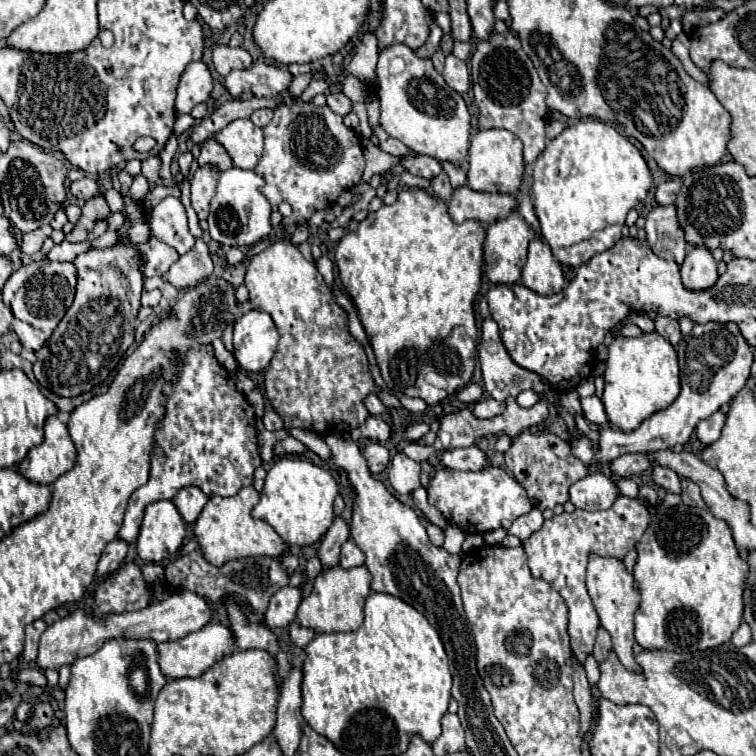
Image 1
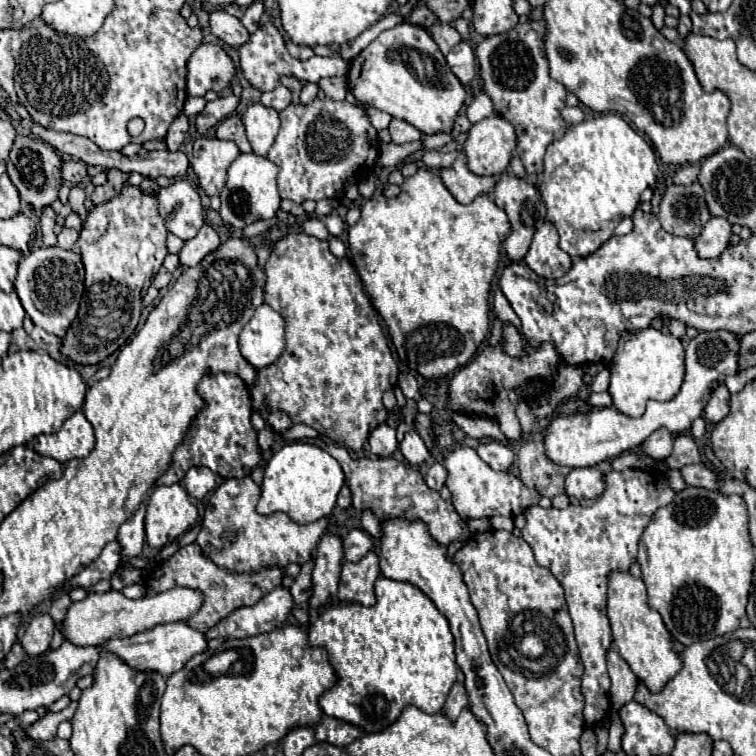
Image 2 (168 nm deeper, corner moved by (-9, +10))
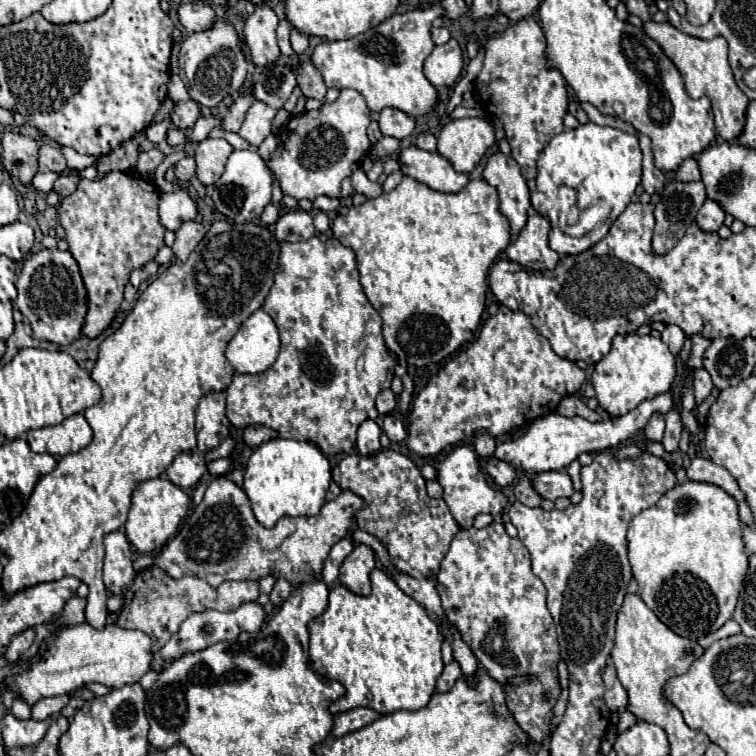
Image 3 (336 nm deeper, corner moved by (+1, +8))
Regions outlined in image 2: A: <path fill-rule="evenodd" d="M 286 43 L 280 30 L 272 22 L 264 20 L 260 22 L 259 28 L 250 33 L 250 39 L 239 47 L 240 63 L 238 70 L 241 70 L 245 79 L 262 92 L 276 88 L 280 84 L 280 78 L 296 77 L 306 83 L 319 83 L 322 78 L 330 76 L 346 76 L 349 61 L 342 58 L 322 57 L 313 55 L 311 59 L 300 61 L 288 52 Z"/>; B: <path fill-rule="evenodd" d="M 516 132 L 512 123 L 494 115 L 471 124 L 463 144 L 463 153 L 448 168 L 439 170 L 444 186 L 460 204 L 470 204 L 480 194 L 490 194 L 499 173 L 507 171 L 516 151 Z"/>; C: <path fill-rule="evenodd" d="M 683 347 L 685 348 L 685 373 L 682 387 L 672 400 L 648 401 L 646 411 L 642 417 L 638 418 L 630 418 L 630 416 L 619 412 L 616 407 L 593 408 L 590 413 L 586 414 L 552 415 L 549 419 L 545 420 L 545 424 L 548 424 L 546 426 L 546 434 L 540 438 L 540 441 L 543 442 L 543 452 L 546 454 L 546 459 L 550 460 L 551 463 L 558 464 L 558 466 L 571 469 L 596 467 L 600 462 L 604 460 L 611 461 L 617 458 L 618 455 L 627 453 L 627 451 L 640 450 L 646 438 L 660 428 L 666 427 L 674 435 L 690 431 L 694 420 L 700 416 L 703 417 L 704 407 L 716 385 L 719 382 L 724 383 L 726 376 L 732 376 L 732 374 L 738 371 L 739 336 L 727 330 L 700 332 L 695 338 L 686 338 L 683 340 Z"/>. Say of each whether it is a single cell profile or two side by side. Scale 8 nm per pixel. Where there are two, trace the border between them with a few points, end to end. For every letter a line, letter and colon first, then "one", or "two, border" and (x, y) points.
A: one
B: two, border (461, 155), (467, 167), (473, 173), (478, 175), (494, 175), (496, 177)
C: one

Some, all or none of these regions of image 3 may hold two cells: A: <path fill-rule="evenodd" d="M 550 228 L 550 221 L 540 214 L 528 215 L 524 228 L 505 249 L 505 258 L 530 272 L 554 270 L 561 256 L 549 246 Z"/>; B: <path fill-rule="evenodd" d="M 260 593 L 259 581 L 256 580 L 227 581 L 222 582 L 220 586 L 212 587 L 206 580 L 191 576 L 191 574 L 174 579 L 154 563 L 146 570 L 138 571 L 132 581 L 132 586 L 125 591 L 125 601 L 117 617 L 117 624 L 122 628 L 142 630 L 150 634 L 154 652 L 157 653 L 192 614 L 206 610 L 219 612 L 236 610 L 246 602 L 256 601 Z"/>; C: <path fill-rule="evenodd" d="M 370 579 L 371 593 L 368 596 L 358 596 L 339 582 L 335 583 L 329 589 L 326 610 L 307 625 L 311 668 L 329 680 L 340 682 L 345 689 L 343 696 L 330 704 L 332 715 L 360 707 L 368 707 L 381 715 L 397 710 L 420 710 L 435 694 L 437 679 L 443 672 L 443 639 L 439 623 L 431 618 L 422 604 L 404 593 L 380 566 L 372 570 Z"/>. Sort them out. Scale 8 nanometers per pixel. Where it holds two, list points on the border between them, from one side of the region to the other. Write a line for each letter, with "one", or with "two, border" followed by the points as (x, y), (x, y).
A: one
B: one
C: one

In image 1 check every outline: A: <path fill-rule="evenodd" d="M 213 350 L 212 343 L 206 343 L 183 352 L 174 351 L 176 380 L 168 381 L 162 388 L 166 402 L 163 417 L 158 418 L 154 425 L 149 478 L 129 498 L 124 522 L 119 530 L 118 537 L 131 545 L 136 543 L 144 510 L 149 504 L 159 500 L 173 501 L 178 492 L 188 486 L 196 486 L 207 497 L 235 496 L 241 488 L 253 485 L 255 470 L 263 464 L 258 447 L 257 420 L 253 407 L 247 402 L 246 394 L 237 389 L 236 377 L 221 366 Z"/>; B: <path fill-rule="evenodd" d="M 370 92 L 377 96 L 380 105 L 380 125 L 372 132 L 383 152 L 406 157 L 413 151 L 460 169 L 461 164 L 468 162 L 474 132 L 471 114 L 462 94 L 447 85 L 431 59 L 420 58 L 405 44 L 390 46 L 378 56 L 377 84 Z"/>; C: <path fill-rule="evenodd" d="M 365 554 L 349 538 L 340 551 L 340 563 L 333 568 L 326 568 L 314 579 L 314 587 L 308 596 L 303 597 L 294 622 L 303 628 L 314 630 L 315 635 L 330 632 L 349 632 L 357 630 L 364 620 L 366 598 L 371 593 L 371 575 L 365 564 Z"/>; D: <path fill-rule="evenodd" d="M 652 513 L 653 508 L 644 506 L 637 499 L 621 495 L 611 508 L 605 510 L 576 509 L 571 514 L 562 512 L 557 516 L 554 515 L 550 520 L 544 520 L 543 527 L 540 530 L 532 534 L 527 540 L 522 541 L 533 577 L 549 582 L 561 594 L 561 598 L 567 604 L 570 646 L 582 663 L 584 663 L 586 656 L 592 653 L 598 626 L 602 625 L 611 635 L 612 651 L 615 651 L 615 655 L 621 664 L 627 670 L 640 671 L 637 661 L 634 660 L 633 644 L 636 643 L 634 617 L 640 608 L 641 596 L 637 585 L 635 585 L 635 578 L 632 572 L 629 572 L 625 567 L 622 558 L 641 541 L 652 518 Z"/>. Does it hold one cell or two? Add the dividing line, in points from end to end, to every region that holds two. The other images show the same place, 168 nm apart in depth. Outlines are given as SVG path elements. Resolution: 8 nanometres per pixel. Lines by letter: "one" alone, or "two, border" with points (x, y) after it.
A: one
B: two, border (380, 124), (390, 135), (399, 139), (410, 150)
C: two, border (338, 565), (344, 569), (364, 565)
D: two, border (621, 560), (618, 557), (594, 552), (590, 552), (587, 555), (585, 587), (600, 624)

